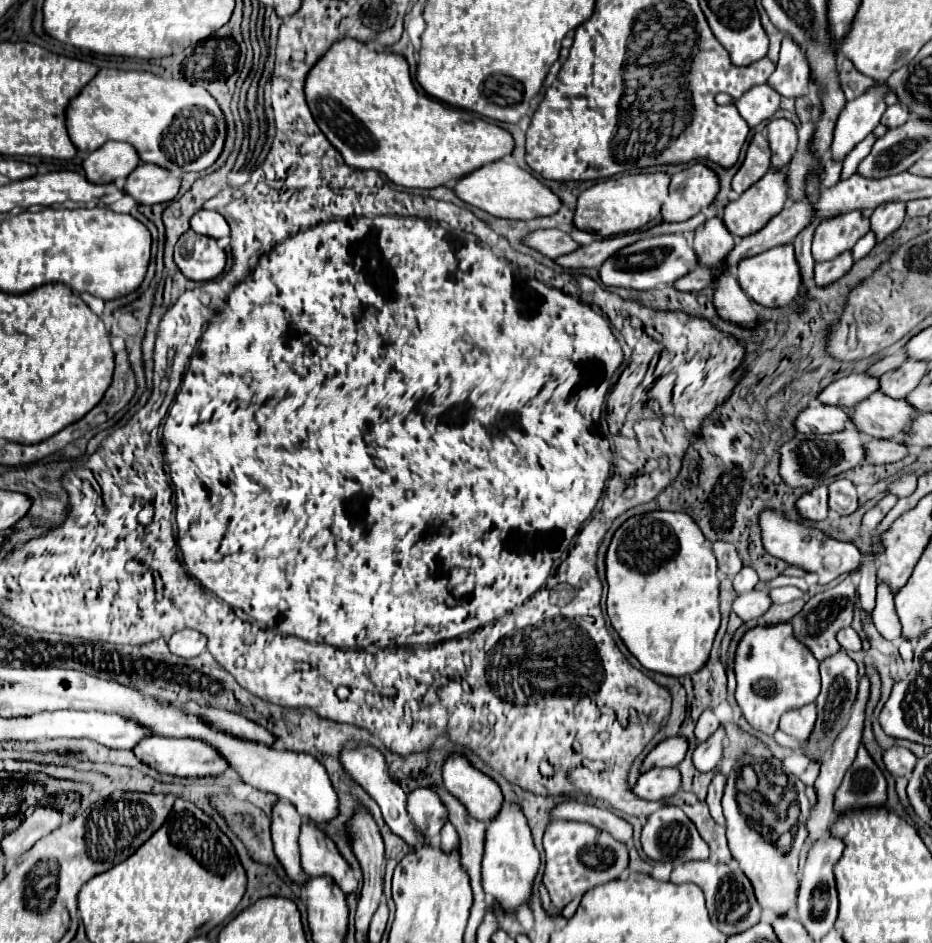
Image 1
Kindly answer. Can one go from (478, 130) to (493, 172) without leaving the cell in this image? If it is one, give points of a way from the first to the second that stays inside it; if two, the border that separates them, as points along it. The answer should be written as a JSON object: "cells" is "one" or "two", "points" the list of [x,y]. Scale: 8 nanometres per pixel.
{"cells":"two","points":[[456,181],[463,178],[464,175],[472,174],[478,167],[486,166],[488,163],[496,162],[505,156],[511,155]]}

